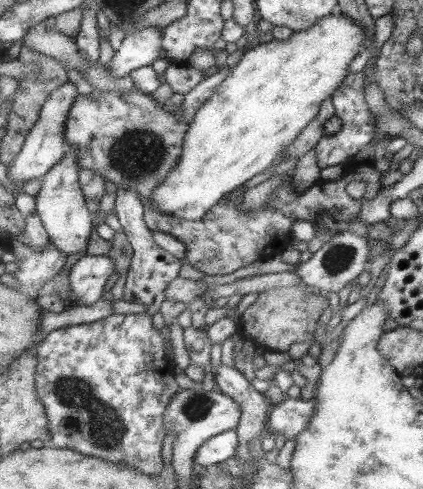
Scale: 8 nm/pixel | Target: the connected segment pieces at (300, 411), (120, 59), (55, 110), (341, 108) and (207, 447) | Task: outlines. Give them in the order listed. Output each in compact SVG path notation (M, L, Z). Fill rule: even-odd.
M285 396L283 402L268 410L267 426L269 434L281 434L285 441L292 440L307 421L311 419L315 409L313 398L291 398Z
M143 28L125 34L117 51L104 66L113 78L128 75L131 70L150 66L159 58L161 47L161 28Z
M67 80L59 88L55 88L47 96L47 100L44 100L39 117L24 138L21 150L6 168L6 177L11 180L11 184L15 184L15 181L25 183L33 178L39 178L61 160L68 148L67 142L65 142L65 119L67 119L67 112L77 94L75 84Z
M361 72L349 73L347 79L343 79L343 83L339 85L339 89L335 89L332 94L332 106L335 117L341 120L341 128L337 133L322 136L314 146L315 160L317 160L317 168L327 168L327 166L335 166L347 160L348 156L353 157L354 154L371 142L371 138L375 138L375 119L374 115L369 111L363 100L363 87L365 87L364 77Z
M235 429L220 432L203 442L195 452L194 462L199 466L210 468L235 456L238 446Z

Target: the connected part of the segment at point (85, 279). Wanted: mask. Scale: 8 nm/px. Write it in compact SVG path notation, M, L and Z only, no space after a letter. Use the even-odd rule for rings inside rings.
M83 255L70 267L71 306L92 306L102 296L103 288L115 270L107 256Z

